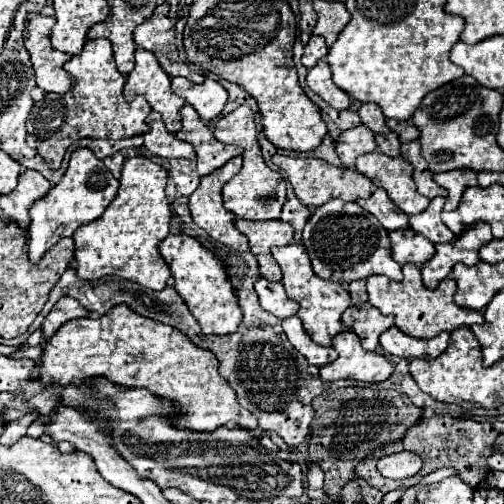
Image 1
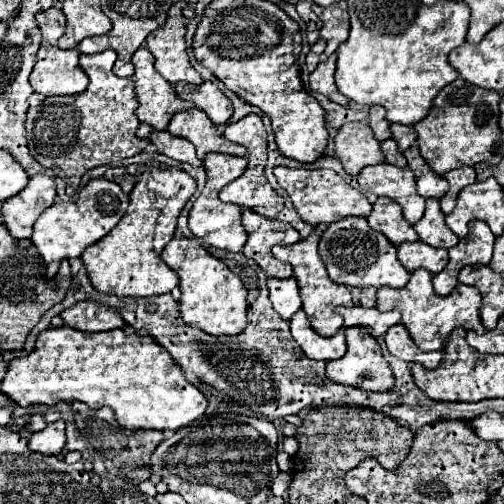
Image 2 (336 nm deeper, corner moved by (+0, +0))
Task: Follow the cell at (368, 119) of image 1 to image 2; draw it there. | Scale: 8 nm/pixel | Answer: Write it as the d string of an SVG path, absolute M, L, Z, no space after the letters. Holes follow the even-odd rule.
M373 105L369 109L369 127L373 129L375 137L379 141L385 141L391 137L391 131L389 131L389 121L385 119L385 109L379 107L379 105Z

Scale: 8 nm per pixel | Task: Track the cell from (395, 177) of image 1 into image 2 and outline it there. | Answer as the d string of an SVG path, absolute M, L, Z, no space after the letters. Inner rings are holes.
M391 163L369 165L357 175L357 181L365 193L373 193L377 197L385 195L397 201L403 207L403 215L411 225L423 217L425 199L417 193L415 175L411 169L399 169Z

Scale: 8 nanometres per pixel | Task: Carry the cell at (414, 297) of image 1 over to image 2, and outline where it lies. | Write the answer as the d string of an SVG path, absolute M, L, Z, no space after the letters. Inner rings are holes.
M427 269L413 271L409 283L401 289L389 289L389 287L377 289L377 309L379 311L391 311L391 309L401 311L403 325L407 327L411 339L421 351L443 349L449 333L455 327L463 327L467 331L475 329L477 333L483 333L485 327L479 323L479 299L481 295L475 287L461 285L461 283L451 291L451 295L445 295L445 297L435 295L433 285L431 285L431 273Z

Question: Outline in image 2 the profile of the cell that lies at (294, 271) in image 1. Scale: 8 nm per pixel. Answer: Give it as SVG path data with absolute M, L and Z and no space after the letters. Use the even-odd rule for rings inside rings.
M309 235L293 245L287 245L287 247L275 245L273 255L275 255L275 259L289 263L293 267L293 277L299 283L299 291L301 291L301 299L303 299L303 311L307 313L307 319L311 321L313 331L319 333L321 337L331 337L331 335L337 335L341 329L345 329L343 319L333 309L337 305L353 305L353 301L351 301L349 287L337 285L327 277L325 265L317 253L317 245L319 245L319 235Z

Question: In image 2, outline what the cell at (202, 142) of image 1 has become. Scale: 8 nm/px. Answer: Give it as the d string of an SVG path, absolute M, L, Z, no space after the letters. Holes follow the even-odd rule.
M197 107L175 113L171 123L167 125L167 131L175 137L183 137L191 141L197 149L199 159L203 159L207 153L227 153L237 157L243 157L247 153L243 145L231 143L223 135L219 135L211 119Z

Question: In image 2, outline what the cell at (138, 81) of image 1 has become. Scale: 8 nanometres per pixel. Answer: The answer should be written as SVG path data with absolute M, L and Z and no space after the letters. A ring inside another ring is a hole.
M145 47L133 53L131 63L135 65L135 95L139 101L135 115L141 123L165 129L175 113L193 107L193 103L179 99L169 81L159 75L155 57Z

